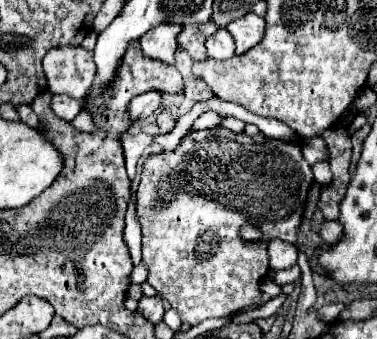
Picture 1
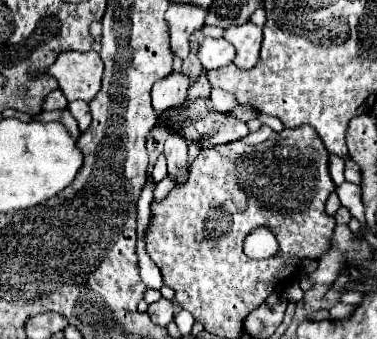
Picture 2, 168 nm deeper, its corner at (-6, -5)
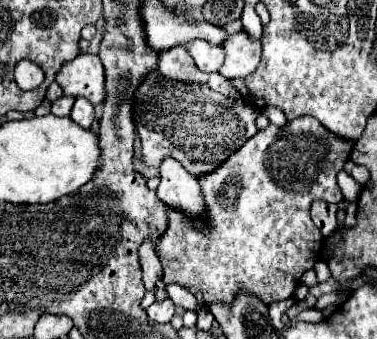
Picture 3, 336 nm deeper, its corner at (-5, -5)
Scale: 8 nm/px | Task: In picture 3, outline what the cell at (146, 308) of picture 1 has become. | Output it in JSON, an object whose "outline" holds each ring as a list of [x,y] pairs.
{"outline":[[[165,299],[165,301],[155,301],[151,307],[147,307],[147,315],[151,321],[155,323],[169,323],[173,317],[173,301]]]}

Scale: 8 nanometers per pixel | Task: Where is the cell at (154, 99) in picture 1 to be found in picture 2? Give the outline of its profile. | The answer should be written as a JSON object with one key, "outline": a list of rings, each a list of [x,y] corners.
{"outline":[[[172,71],[170,77],[164,77],[162,81],[156,81],[152,87],[152,107],[158,113],[164,113],[166,109],[182,103],[186,99],[190,87],[190,77],[186,73]]]}

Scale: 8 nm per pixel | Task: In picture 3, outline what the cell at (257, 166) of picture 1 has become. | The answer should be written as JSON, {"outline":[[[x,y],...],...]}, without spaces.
{"outline":[[[299,117],[289,121],[285,127],[269,125],[263,131],[257,131],[217,169],[197,177],[207,205],[203,219],[205,227],[209,229],[207,233],[201,233],[183,211],[167,207],[169,225],[157,243],[157,257],[163,265],[163,281],[167,285],[177,283],[189,289],[195,295],[197,305],[207,307],[213,303],[231,305],[241,289],[255,295],[265,305],[289,299],[303,271],[315,265],[323,245],[323,235],[319,229],[315,229],[309,207],[317,199],[343,201],[335,175],[343,169],[351,147],[353,145],[345,145],[345,141],[337,141],[337,137],[333,137],[313,117]]]}

